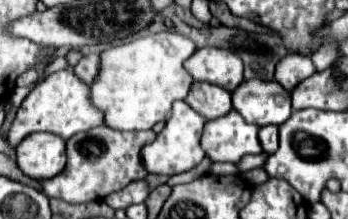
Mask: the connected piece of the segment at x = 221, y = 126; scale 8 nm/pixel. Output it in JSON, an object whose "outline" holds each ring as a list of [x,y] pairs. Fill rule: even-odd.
{"outline":[[[233,109],[231,113],[205,123],[201,145],[211,161],[239,163],[243,155],[257,155],[263,151],[257,131],[257,125],[247,123]]]}

